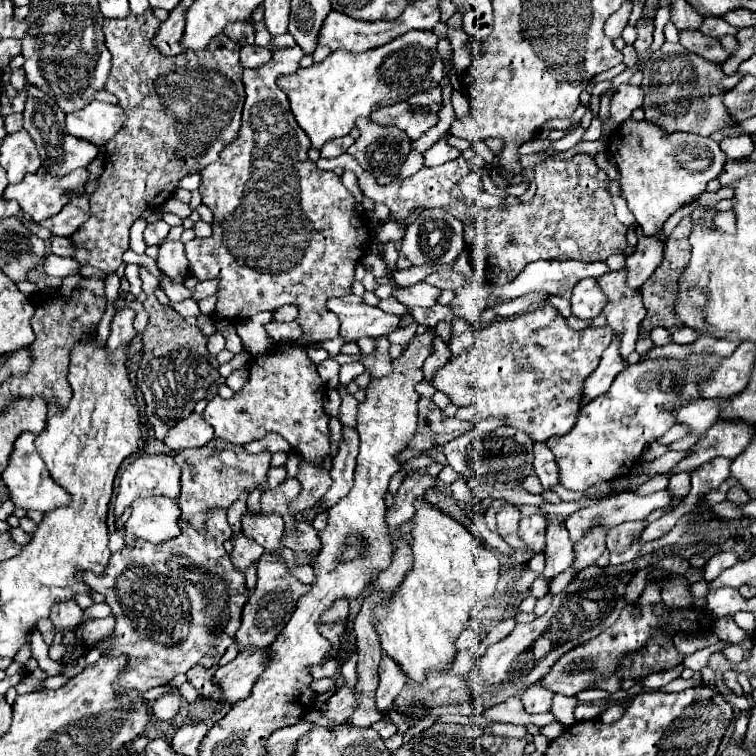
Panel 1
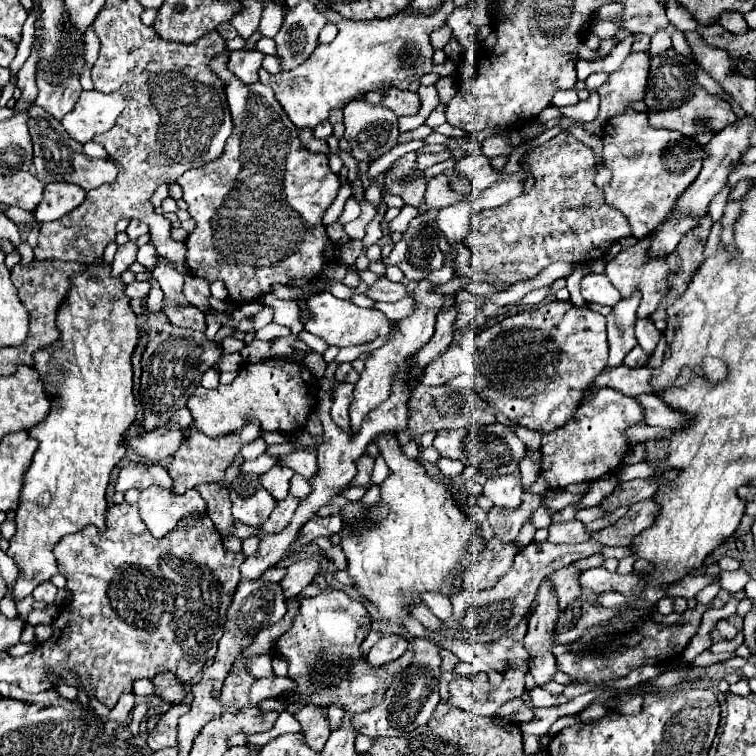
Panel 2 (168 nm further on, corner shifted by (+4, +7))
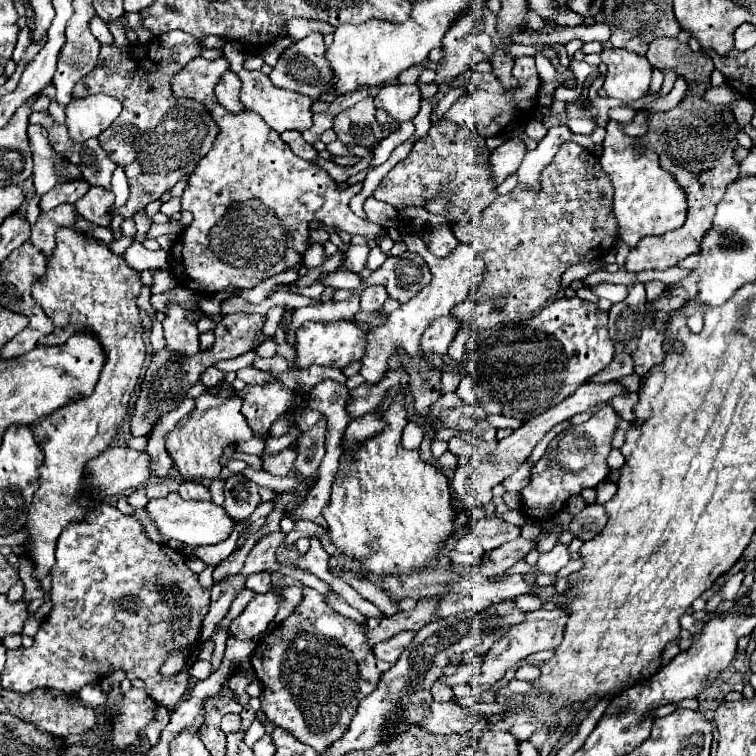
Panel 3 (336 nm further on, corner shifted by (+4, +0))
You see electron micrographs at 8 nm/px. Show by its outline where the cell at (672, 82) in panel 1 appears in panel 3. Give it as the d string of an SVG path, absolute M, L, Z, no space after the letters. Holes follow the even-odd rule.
M641 109L637 111L633 123L625 125L625 133L631 135L631 137L641 137L647 133L647 119L649 119L649 111L647 109Z

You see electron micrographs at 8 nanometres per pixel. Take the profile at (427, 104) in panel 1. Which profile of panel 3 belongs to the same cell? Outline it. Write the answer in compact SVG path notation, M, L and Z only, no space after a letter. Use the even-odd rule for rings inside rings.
M385 85L375 97L375 107L387 111L395 121L413 121L419 113L419 85Z

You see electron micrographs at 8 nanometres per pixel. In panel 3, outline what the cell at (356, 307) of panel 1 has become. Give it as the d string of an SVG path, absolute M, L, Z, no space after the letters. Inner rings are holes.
M307 321L297 331L297 367L309 367L313 363L323 367L343 369L353 361L361 361L367 351L367 331L361 329L357 321L327 321L315 323Z

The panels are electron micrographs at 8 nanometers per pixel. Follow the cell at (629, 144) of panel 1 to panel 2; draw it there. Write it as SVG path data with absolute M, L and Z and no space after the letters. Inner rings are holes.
M623 110L603 128L603 160L611 168L613 178L603 186L605 200L611 208L625 214L631 234L641 240L649 236L661 222L665 222L675 210L675 200L695 182L701 170L705 148L695 144L691 138L675 140L675 132L651 128L645 112Z

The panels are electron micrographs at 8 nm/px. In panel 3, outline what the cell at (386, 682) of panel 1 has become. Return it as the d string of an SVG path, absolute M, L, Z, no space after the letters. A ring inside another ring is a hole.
M403 631L403 633L397 633L391 639L385 639L385 641L377 643L373 647L375 659L387 661L387 663L395 663L399 659L399 655L403 653L403 649L413 641L413 635L415 635L415 631Z

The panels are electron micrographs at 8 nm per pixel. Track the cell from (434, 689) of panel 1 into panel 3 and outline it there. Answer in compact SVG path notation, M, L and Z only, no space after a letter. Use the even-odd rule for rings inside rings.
M309 587L303 589L301 605L261 641L251 657L255 675L265 687L261 711L315 751L323 751L347 731L359 701L371 695L381 675L391 669L391 663L377 661L367 651L367 625L339 615L327 605L325 595Z

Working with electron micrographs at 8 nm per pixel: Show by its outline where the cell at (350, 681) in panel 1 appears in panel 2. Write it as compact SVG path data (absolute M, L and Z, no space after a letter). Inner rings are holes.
M331 704L327 712L325 711L325 716L329 721L330 730L333 732L341 725L342 718L344 717L344 710L337 704Z

